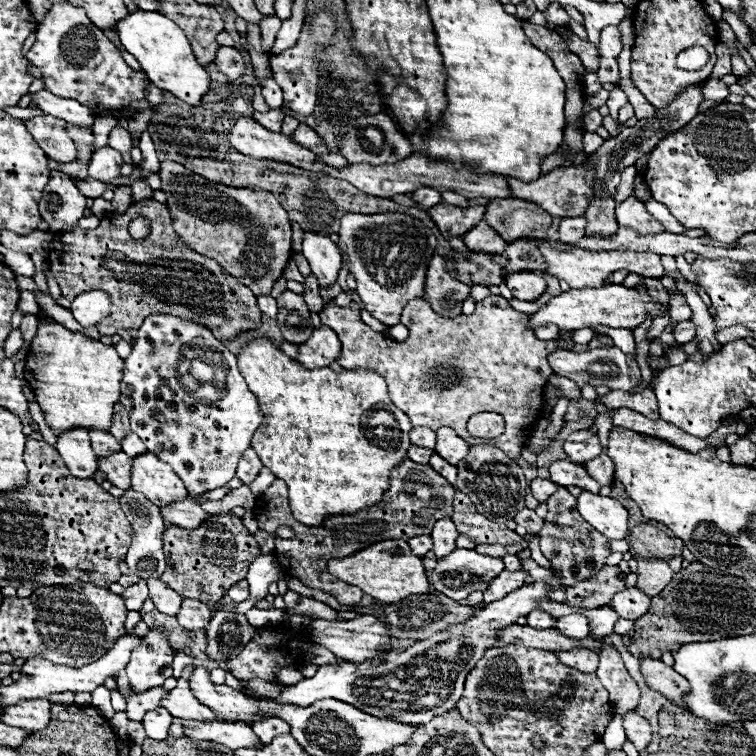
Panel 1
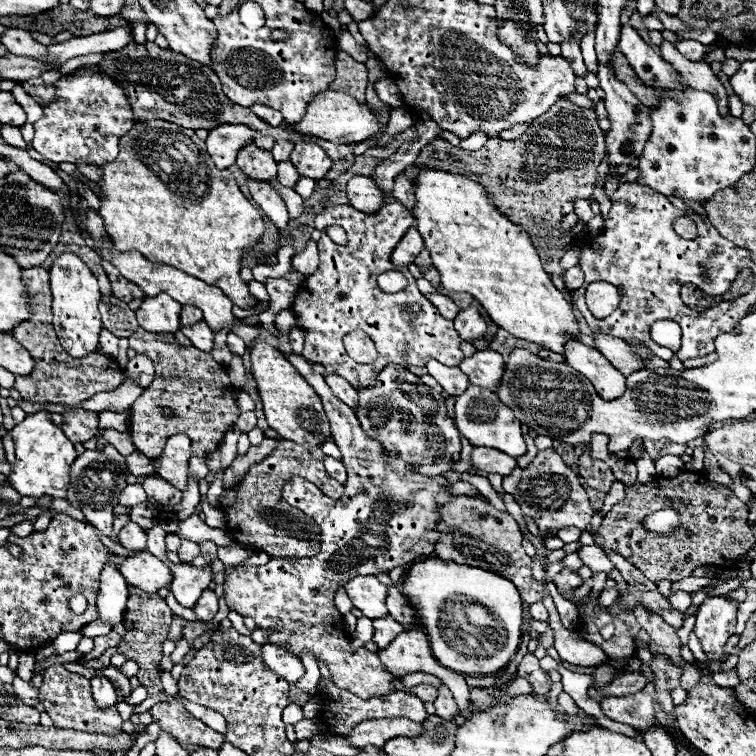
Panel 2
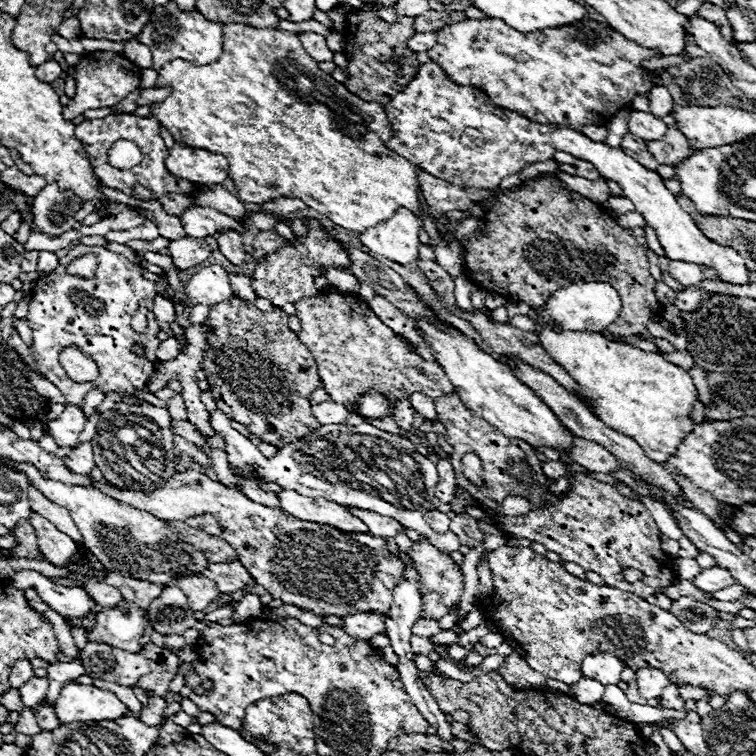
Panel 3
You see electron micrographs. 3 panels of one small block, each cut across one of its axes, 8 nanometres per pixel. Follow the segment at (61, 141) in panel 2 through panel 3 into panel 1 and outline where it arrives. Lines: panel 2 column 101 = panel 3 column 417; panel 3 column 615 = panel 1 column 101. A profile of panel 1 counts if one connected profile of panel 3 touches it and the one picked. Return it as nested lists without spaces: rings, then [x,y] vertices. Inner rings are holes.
[[[110,146],[96,150],[88,164],[88,176],[100,182],[110,182],[112,178],[120,176],[120,166],[124,164],[122,154]]]

